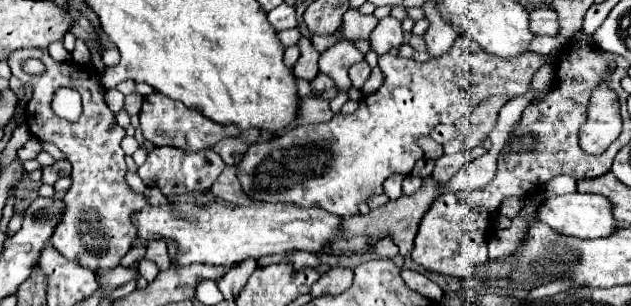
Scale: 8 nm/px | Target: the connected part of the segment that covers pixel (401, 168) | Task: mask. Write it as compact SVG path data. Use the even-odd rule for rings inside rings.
M462 35L454 41L450 55L442 55L438 63L416 63L412 59L400 59L390 53L378 59L378 67L384 73L382 87L364 97L358 103L358 109L352 115L334 115L330 123L310 123L298 125L286 131L280 137L270 141L258 141L252 145L242 161L236 165L236 173L242 189L248 197L262 203L290 203L302 209L322 207L324 211L348 219L358 213L358 203L366 201L370 193L382 193L382 181L394 173L410 175L414 163L424 157L422 149L416 143L418 135L430 135L430 131L440 123L454 123L460 117L472 111L470 97L480 103L492 95L510 95L518 97L530 89L532 75L544 65L540 53L522 53L516 59L500 59L490 53L484 53L478 43ZM470 81L476 81L476 89L470 91Z

